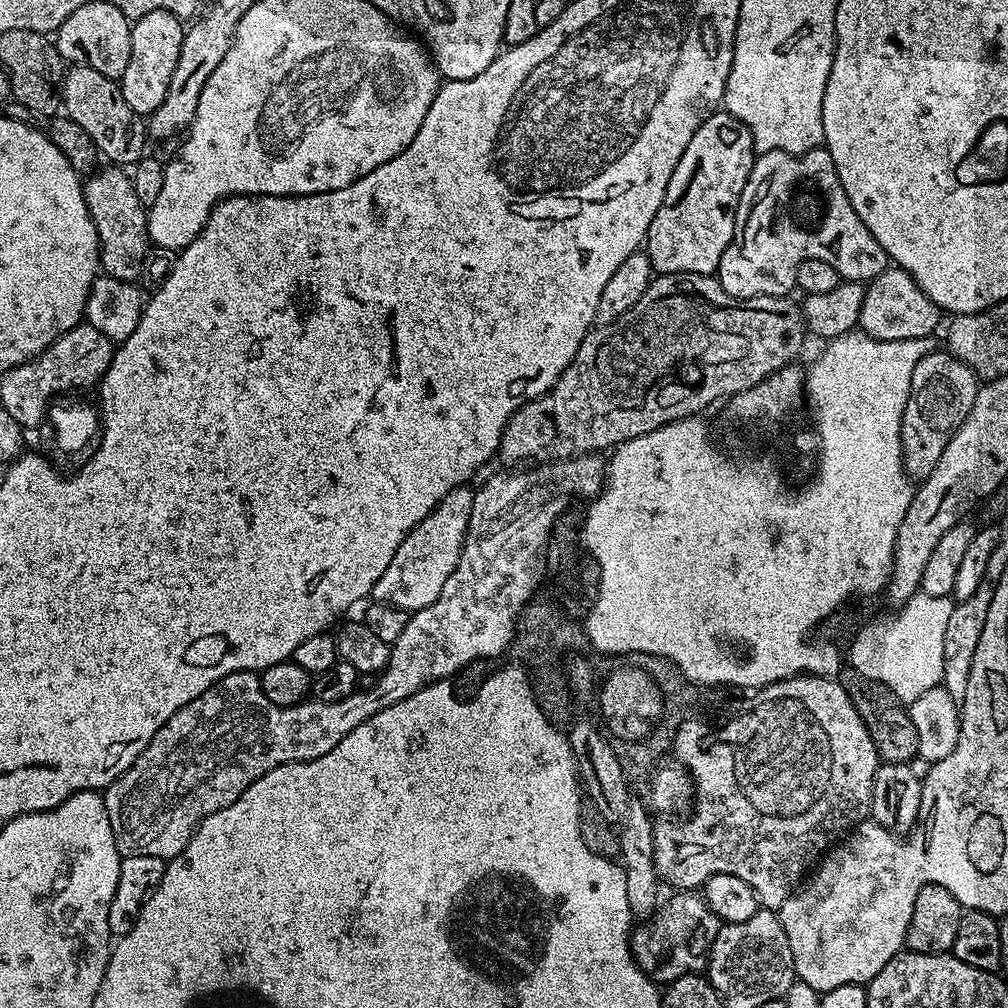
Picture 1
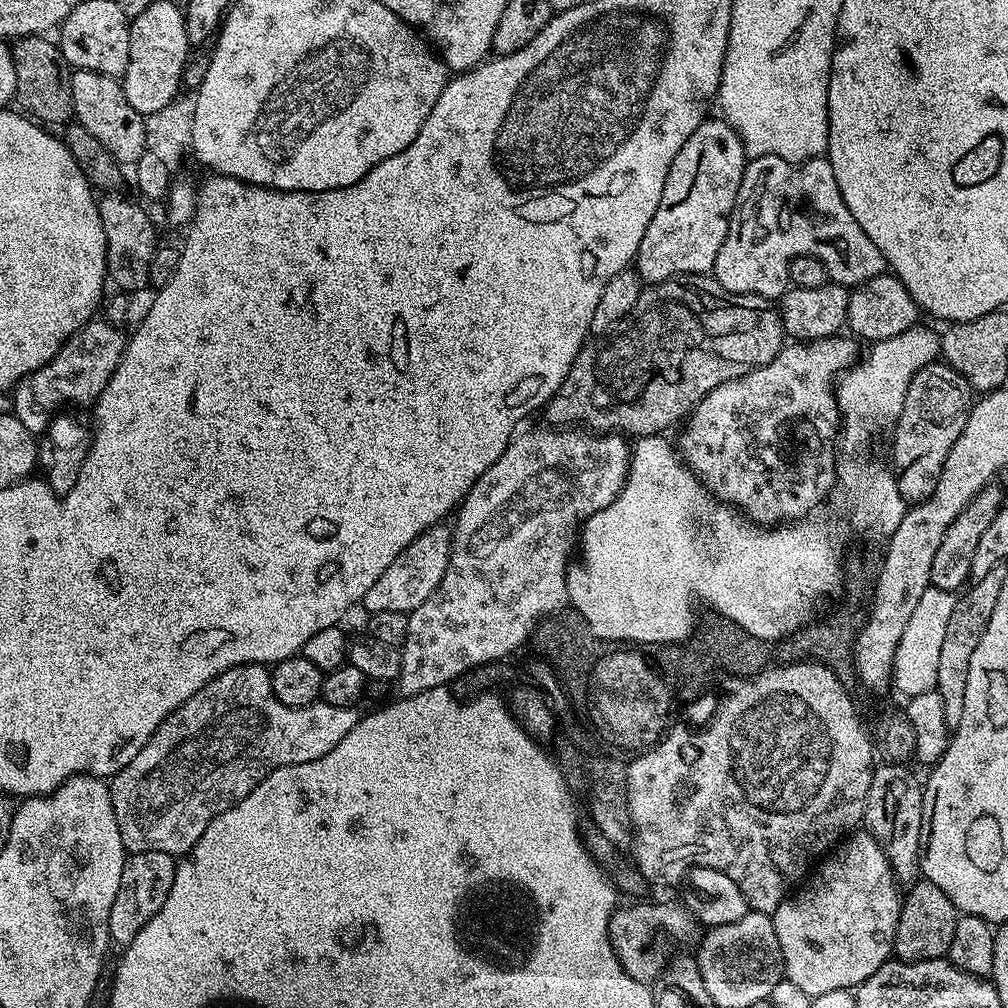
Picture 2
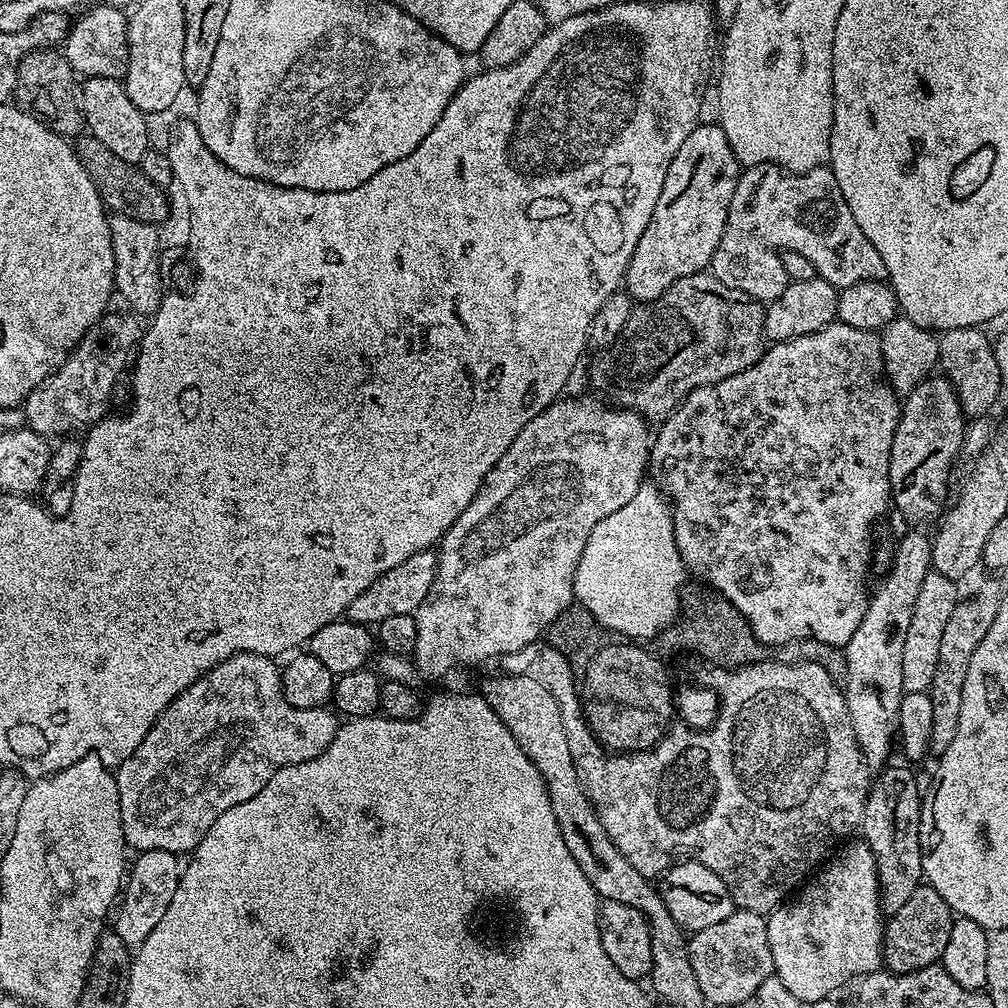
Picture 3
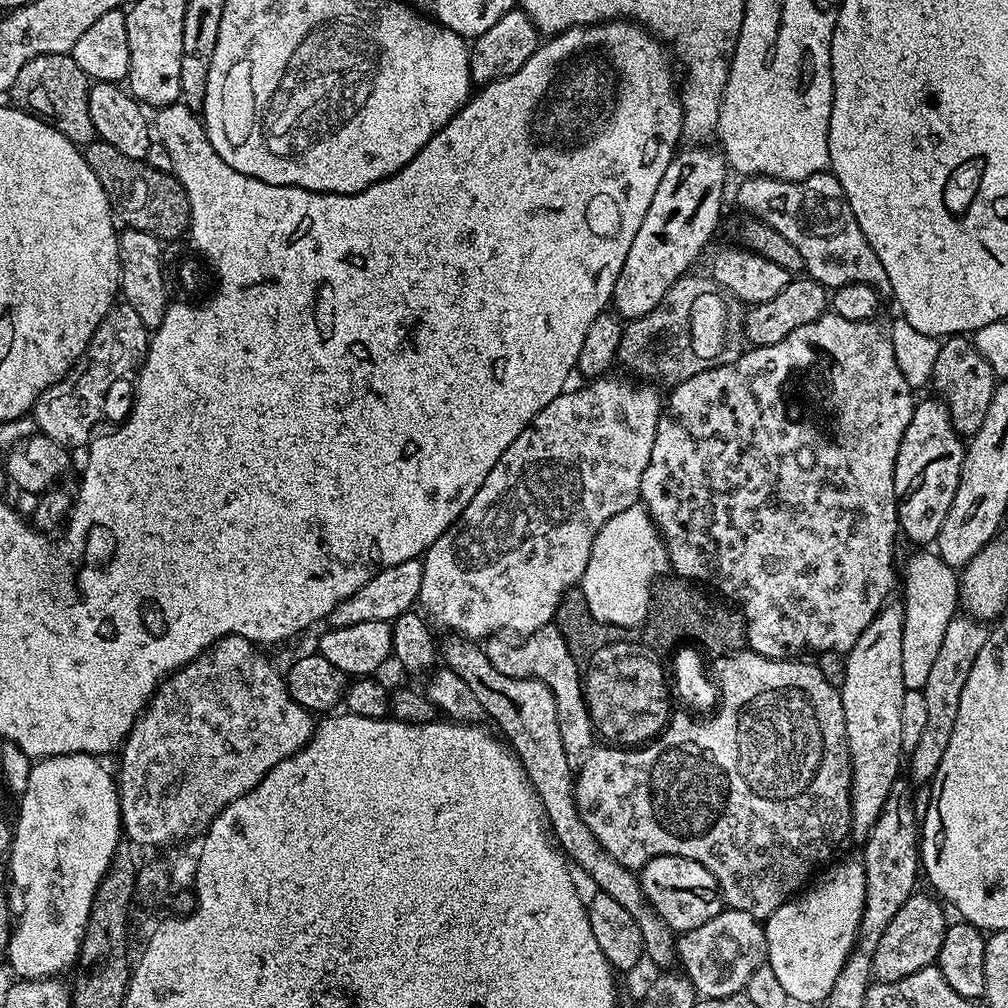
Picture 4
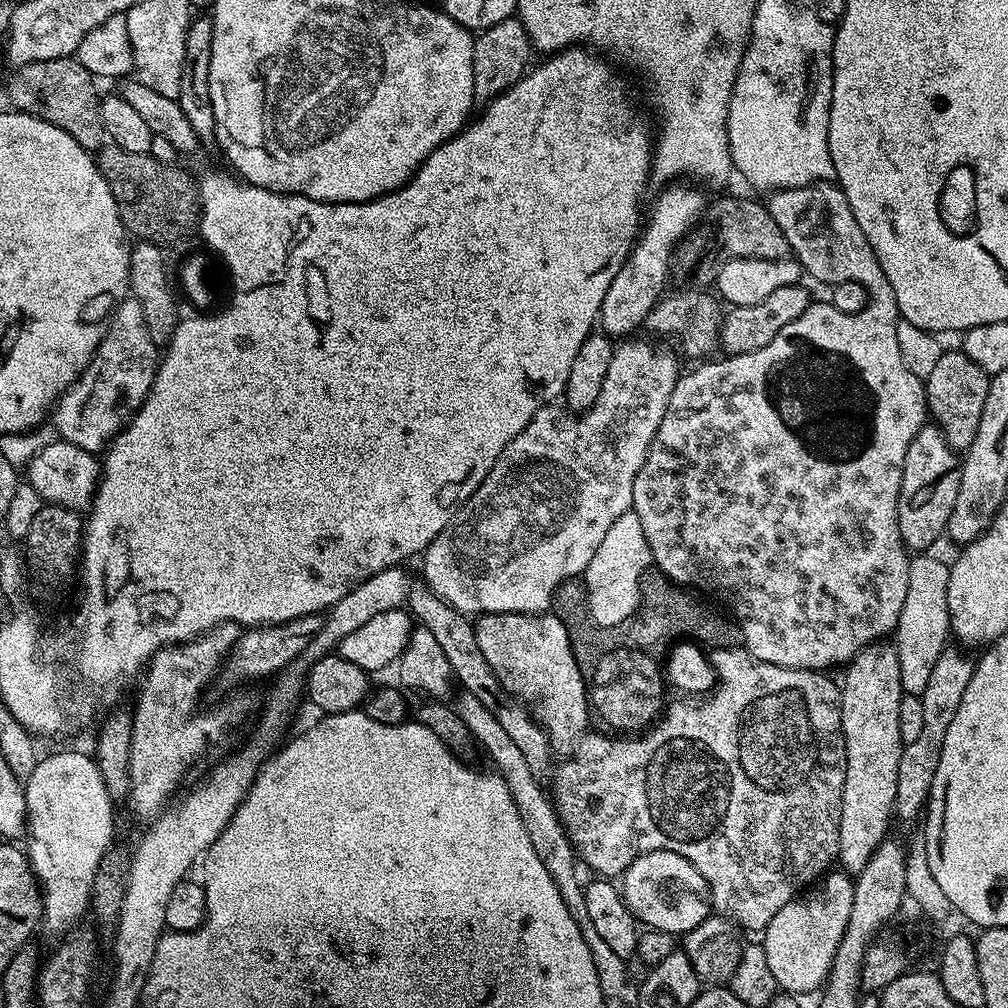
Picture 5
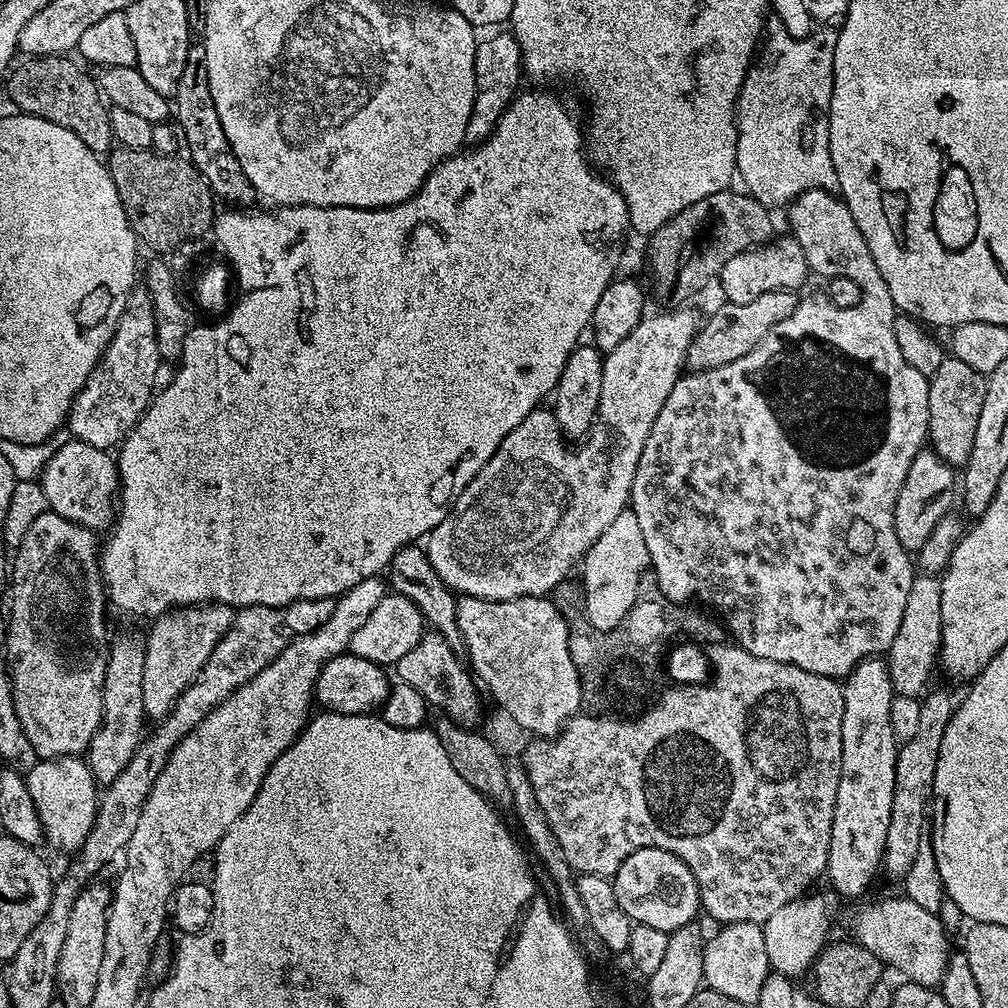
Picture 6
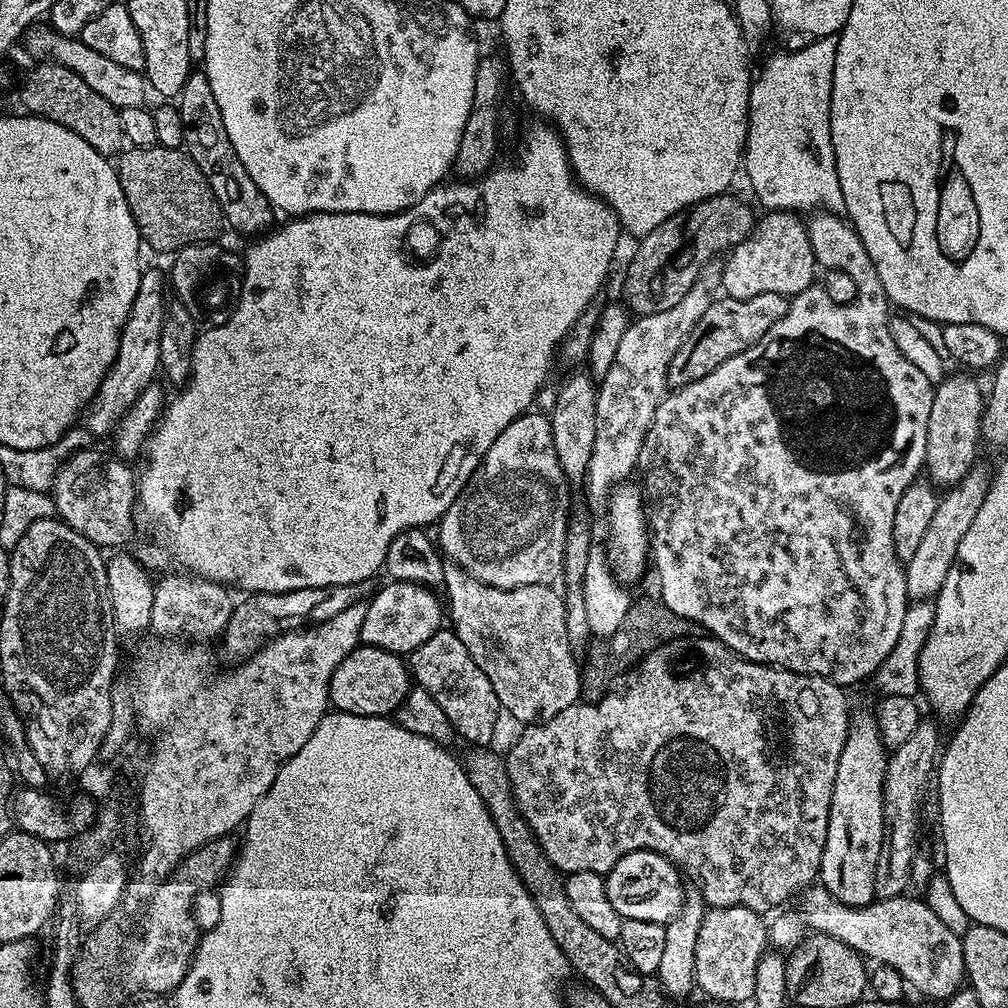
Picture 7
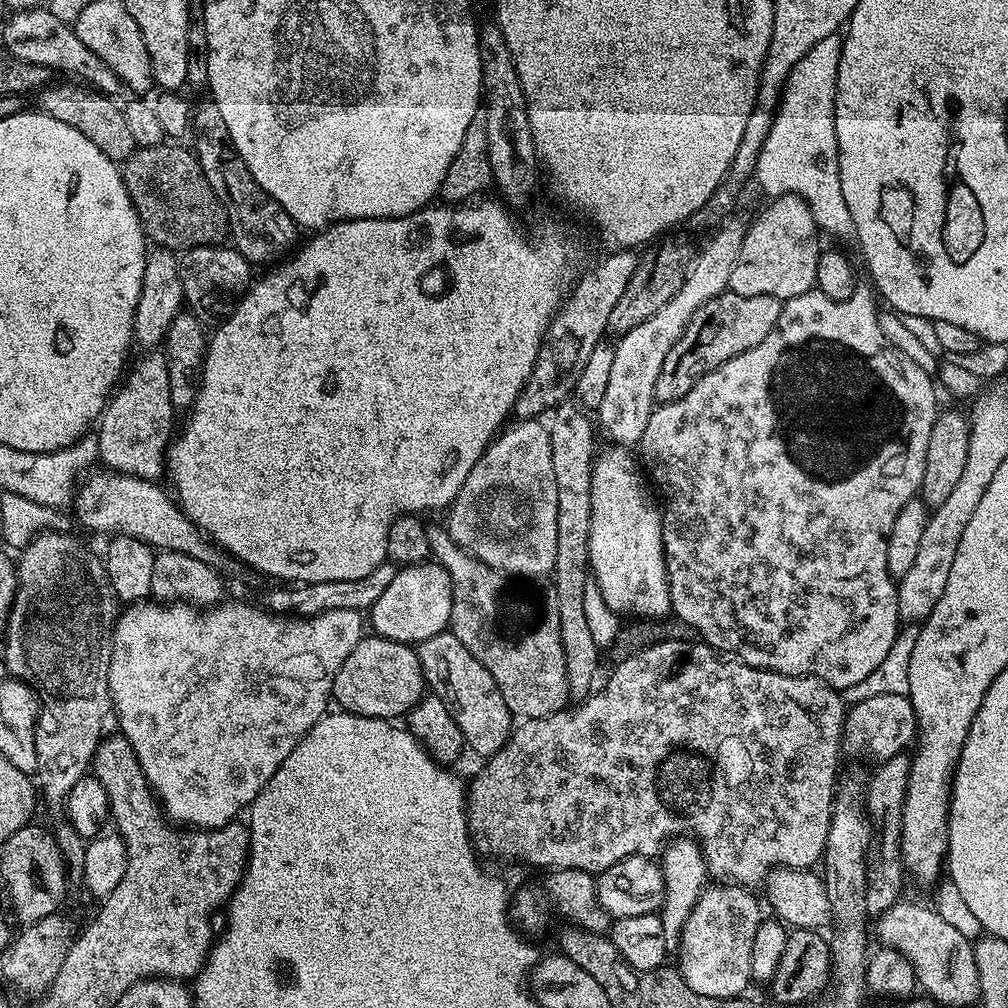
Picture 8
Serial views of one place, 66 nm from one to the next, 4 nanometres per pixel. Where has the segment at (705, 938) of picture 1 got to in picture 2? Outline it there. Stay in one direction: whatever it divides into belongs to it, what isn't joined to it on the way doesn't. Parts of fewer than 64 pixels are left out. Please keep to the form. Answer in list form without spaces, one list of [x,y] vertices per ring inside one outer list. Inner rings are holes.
[[[683,903],[677,904],[632,904],[629,908],[617,907],[612,913],[608,923],[608,937],[610,946],[622,962],[622,970],[630,974],[638,982],[651,985],[660,976],[660,971],[664,969],[665,957],[656,956],[652,947],[656,944],[660,932],[665,932],[668,936],[673,936],[676,940],[688,940],[692,935],[697,935],[698,921]]]

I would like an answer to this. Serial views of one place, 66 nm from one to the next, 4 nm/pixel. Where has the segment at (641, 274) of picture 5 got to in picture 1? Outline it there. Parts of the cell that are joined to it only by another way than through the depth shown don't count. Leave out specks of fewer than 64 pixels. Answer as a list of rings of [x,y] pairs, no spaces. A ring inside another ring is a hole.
[[[717,110],[698,126],[690,146],[678,158],[666,198],[650,222],[646,251],[652,271],[697,272],[713,275],[720,267],[720,259],[734,238],[735,211],[739,196],[750,178],[754,153],[750,130],[730,113]]]

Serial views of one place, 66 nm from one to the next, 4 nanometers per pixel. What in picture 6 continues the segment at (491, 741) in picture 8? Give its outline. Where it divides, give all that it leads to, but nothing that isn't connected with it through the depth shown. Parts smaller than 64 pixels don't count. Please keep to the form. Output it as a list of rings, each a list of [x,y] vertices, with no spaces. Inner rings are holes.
[[[428,630],[418,642],[418,646],[414,646],[414,650],[408,651],[395,664],[394,672],[400,675],[397,676],[399,683],[414,686],[414,690],[418,690],[418,694],[428,699],[433,709],[441,708],[438,710],[454,721],[472,722],[468,720],[476,720],[480,716],[481,689],[473,673],[466,667],[465,661],[460,659],[457,652],[446,642],[446,638],[442,638],[442,634]]]

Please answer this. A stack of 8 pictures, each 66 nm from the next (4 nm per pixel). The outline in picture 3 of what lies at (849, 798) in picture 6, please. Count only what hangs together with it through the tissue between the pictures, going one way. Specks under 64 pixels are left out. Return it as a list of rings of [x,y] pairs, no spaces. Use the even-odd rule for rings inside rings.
[[[924,530],[908,531],[912,532],[901,538],[900,545],[892,556],[892,569],[885,574],[884,581],[877,588],[875,585],[858,630],[854,630],[850,642],[843,647],[846,658],[846,678],[842,682],[844,701],[864,763],[872,770],[883,769],[889,763],[888,755],[891,754],[892,748],[894,752],[894,741],[898,736],[898,710],[902,706],[905,694],[902,682],[902,650],[906,646],[906,630],[910,630],[910,620],[914,615],[918,592],[932,566],[932,541],[929,533],[924,533]]]

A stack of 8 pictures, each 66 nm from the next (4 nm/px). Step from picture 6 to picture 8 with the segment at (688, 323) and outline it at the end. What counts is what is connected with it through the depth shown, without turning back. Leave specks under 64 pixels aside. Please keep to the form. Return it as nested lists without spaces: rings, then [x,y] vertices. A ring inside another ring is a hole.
[[[725,219],[711,233],[713,236],[705,242],[696,265],[687,269],[684,284],[678,294],[674,294],[674,298],[670,298],[670,302],[666,302],[666,306],[662,306],[662,310],[654,314],[654,318],[646,318],[646,322],[634,326],[615,341],[616,353],[614,366],[610,366],[610,386],[606,386],[606,398],[598,409],[599,427],[602,432],[604,427],[604,432],[613,440],[613,445],[639,445],[646,430],[646,422],[650,422],[650,414],[657,403],[654,382],[658,382],[658,370],[662,370],[662,362],[670,346],[678,342],[690,318],[694,318],[698,306],[718,294],[729,291],[730,274],[734,271],[734,262],[738,262],[742,242],[748,233],[748,224],[736,219]],[[539,419],[521,420],[513,423],[513,428],[505,427],[482,458],[478,458],[474,470],[466,474],[462,490],[458,490],[447,509],[446,527],[453,542],[486,566],[509,577],[547,577],[558,554],[558,482],[554,482],[554,462],[550,462],[548,429],[540,423]]]

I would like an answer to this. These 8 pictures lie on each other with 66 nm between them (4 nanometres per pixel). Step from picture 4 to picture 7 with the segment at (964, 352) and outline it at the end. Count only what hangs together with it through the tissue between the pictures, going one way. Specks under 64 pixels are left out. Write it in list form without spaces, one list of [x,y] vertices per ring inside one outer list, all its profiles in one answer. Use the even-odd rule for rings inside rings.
[[[948,374],[935,385],[930,402],[930,422],[926,422],[924,455],[926,476],[933,485],[947,490],[953,484],[962,482],[962,478],[966,478],[968,471],[977,463],[976,455],[982,449],[980,423],[985,403],[985,393],[980,393],[979,386],[968,376]]]

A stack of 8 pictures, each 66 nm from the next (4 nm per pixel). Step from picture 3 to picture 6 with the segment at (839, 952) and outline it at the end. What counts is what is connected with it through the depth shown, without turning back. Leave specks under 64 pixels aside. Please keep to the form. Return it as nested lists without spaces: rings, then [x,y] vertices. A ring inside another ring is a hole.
[[[831,890],[815,892],[805,894],[799,900],[786,902],[782,910],[770,914],[768,921],[762,925],[766,938],[766,954],[772,972],[781,972],[789,978],[797,978],[796,976],[803,972],[805,975],[824,949],[824,945],[829,943],[828,931],[832,928],[832,915],[836,912],[838,897]]]

